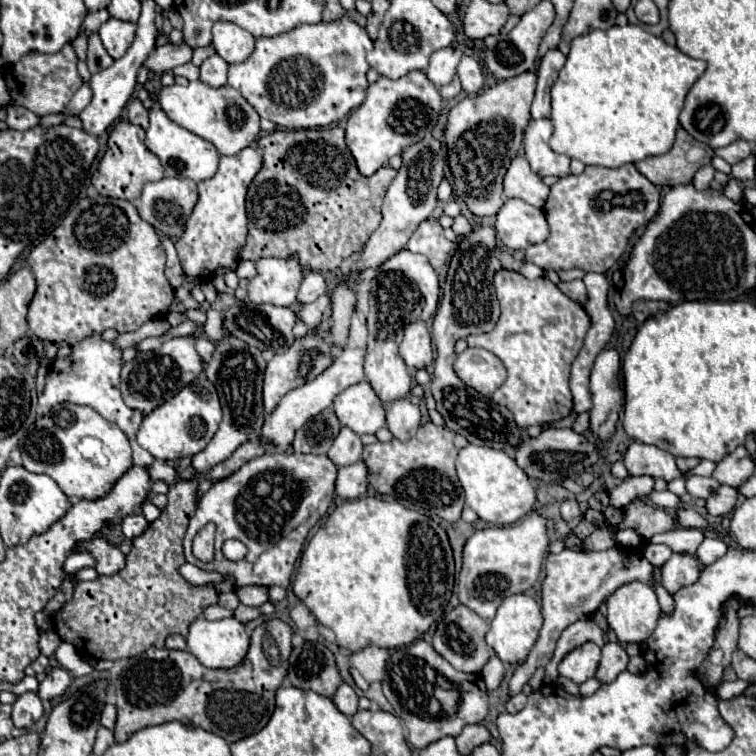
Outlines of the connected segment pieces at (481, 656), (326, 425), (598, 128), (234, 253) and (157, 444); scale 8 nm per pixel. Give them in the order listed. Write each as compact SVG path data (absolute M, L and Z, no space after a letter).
M456 606L450 614L444 616L444 620L438 624L432 646L434 650L444 656L456 670L462 672L480 672L484 668L484 664L488 662L488 658L492 656L492 650L488 648L484 636L488 632L488 622L482 620L476 612L468 610L466 606Z
M332 408L322 410L318 416L310 418L298 432L292 442L294 452L310 452L310 454L326 454L332 446L334 438L340 432L340 422Z
M634 24L594 30L586 36L574 38L566 64L552 86L554 134L550 138L550 148L584 164L606 168L618 168L622 164L640 162L646 156L666 154L674 144L684 98L704 70L704 60L682 54L678 48L668 46L660 36L654 36Z
M248 146L234 156L222 156L218 172L212 178L198 184L200 200L194 206L192 216L188 218L184 234L176 242L178 256L188 276L204 280L218 266L238 264L238 250L246 244L246 234L248 234L244 198L250 182L260 172L260 168L262 168L262 154L252 146Z
M200 374L194 382L182 388L172 400L164 402L154 412L144 416L136 438L138 444L144 450L148 450L154 458L180 460L200 452L216 434L220 420L222 420L222 406L218 400L218 392L214 390L214 384L210 384L210 380L204 374Z

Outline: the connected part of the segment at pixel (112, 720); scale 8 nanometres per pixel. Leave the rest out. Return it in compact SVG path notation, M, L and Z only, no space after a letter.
M106 704L106 706L104 706L100 724L102 724L104 728L108 728L108 730L114 728L114 724L116 724L116 706L114 706L114 704Z

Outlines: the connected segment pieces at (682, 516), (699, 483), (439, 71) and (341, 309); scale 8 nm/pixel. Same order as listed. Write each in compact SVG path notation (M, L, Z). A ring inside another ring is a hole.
M680 508L676 514L676 522L684 528L706 528L708 526L708 522L690 508Z
M690 476L686 480L686 490L696 498L708 498L714 490L718 490L718 486L720 486L718 480L704 476Z
M446 46L446 48L436 50L430 56L430 64L426 68L426 74L428 74L430 82L434 82L438 88L444 86L444 84L450 84L454 74L456 74L456 68L458 68L462 56L464 54L454 46Z
M346 278L344 282L338 284L338 288L332 294L332 344L336 348L342 348L348 340L348 326L350 326L350 316L354 310L356 296L350 290L350 280Z

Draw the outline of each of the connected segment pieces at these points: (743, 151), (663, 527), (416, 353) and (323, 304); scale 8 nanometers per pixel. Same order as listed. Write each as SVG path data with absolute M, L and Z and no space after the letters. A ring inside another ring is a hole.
M736 140L736 142L732 142L732 144L724 146L724 148L716 148L714 152L716 152L716 156L724 158L726 162L736 164L736 162L744 160L752 152L752 144L746 142L746 140Z
M630 504L624 510L624 520L622 520L620 528L626 528L626 526L636 528L636 532L642 536L642 540L648 540L652 534L672 530L674 522L666 510L650 508L644 504Z
M414 322L406 326L404 338L400 342L400 356L412 370L428 368L434 362L432 338L424 322Z
M320 296L318 300L302 306L302 310L300 310L300 320L304 320L304 324L306 324L310 330L314 330L314 328L322 322L324 310L326 310L328 306L330 306L328 296Z

